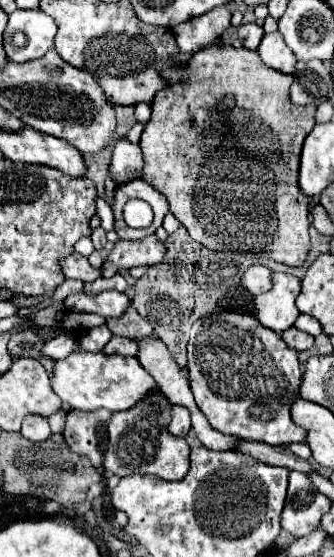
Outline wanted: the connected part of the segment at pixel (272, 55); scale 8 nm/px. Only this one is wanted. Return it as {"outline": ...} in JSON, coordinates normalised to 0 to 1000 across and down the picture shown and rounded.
{"outline":[[[805,59],[781,70],[781,81],[769,88],[775,106],[787,110],[787,117],[799,117],[805,124],[841,127],[871,135],[883,124],[883,99],[871,99],[871,88],[859,88],[847,66],[835,59]]]}

